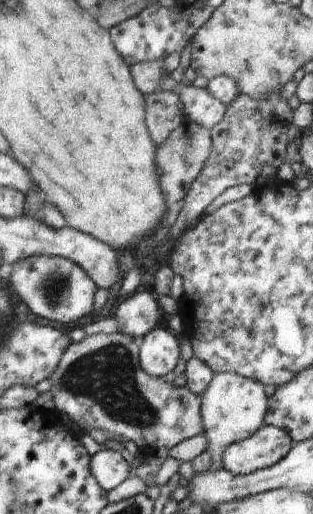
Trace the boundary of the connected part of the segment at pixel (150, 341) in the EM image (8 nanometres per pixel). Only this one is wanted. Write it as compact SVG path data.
M156 327L139 340L138 359L142 370L154 378L162 377L174 370L178 358L179 336Z

